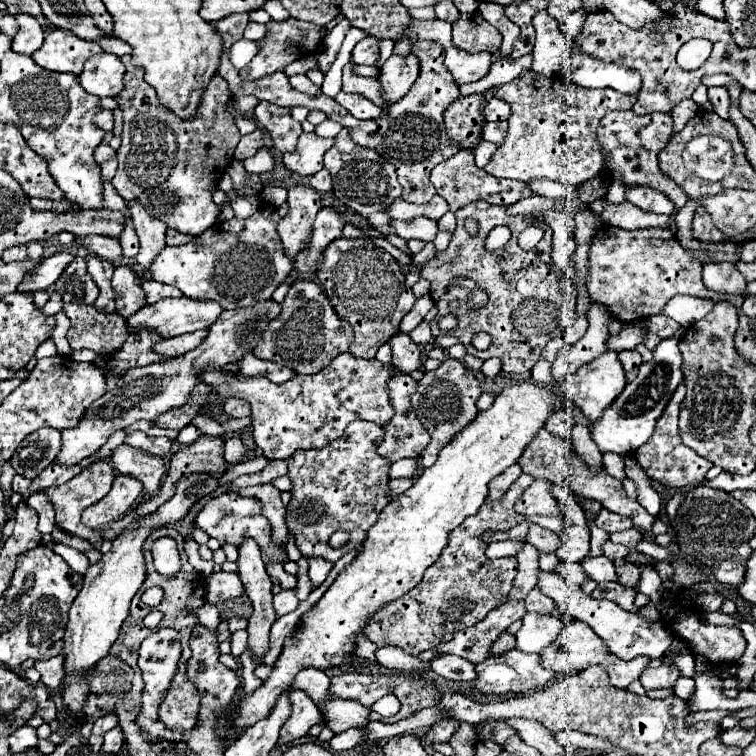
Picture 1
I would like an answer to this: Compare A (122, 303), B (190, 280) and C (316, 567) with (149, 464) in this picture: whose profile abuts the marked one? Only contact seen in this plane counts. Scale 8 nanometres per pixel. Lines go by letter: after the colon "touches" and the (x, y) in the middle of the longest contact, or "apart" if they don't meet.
A: apart
B: apart
C: apart

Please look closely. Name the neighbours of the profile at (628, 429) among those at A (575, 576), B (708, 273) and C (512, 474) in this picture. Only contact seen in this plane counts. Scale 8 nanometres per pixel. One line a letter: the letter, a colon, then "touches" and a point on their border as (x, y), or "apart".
A: apart
B: apart
C: apart

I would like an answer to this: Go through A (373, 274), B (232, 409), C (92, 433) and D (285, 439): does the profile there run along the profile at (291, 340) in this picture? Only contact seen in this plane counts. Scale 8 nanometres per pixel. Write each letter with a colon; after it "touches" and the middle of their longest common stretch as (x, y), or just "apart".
A: touches (337, 314)
B: apart
C: touches (267, 326)
D: touches (322, 367)

